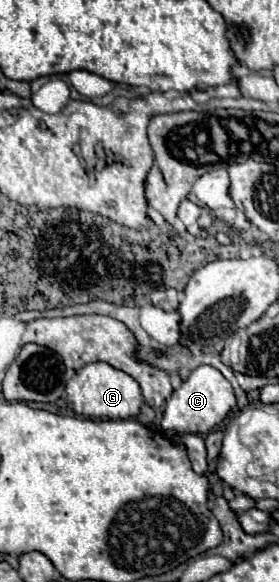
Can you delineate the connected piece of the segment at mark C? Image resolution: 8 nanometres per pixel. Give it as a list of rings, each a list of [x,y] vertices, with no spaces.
[[[200,366],[196,368],[178,390],[172,392],[170,400],[166,402],[164,418],[162,418],[162,432],[166,436],[184,436],[188,432],[192,434],[208,434],[214,426],[218,426],[228,412],[236,406],[236,396],[232,390],[232,384],[220,374],[220,370],[212,366]]]

